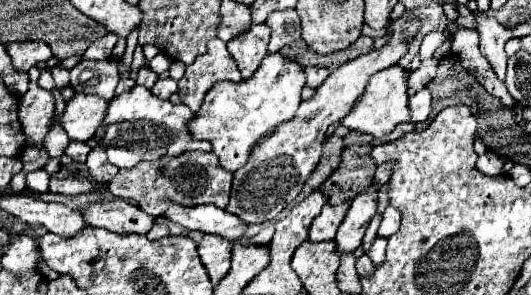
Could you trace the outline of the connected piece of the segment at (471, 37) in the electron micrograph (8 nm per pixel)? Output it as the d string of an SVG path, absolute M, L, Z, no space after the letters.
M458 30L454 34L454 42L452 42L452 52L458 56L458 60L462 62L462 66L476 76L476 80L496 98L502 100L502 104L506 108L514 108L514 98L508 94L506 84L494 74L490 62L480 54L478 48L478 32L476 30Z

